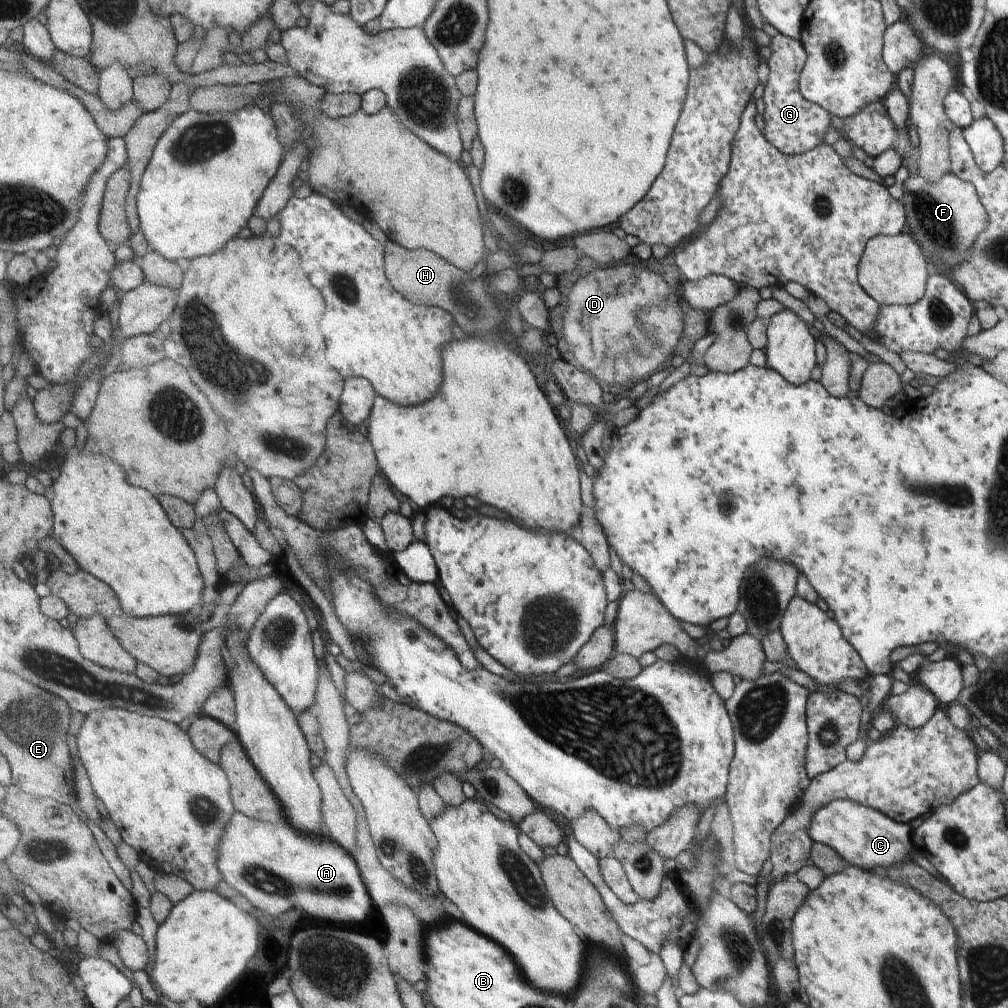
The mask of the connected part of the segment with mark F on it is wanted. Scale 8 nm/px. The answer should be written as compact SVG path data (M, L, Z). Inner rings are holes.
M949 172L936 183L925 182L919 176L909 174L901 188L900 201L906 216L906 231L919 245L925 258L935 257L941 270L954 269L966 257L975 237L988 223L973 185Z

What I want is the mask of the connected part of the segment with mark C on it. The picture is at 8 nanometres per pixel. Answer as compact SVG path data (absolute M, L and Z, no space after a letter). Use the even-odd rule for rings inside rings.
M848 798L834 800L819 807L811 816L807 834L813 843L832 848L847 864L866 871L875 866L886 869L910 858L914 850L908 823L898 823L876 810L851 802Z

